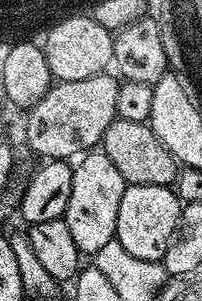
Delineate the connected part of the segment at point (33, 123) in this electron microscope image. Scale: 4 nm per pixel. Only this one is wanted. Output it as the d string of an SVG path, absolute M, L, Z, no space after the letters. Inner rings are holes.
M104 71L95 77L84 78L83 81L56 82L49 88L43 98L28 110L25 125L25 137L28 145L40 158L70 160L94 150L105 136L108 125L117 118L116 98L119 95L120 80L110 72Z

